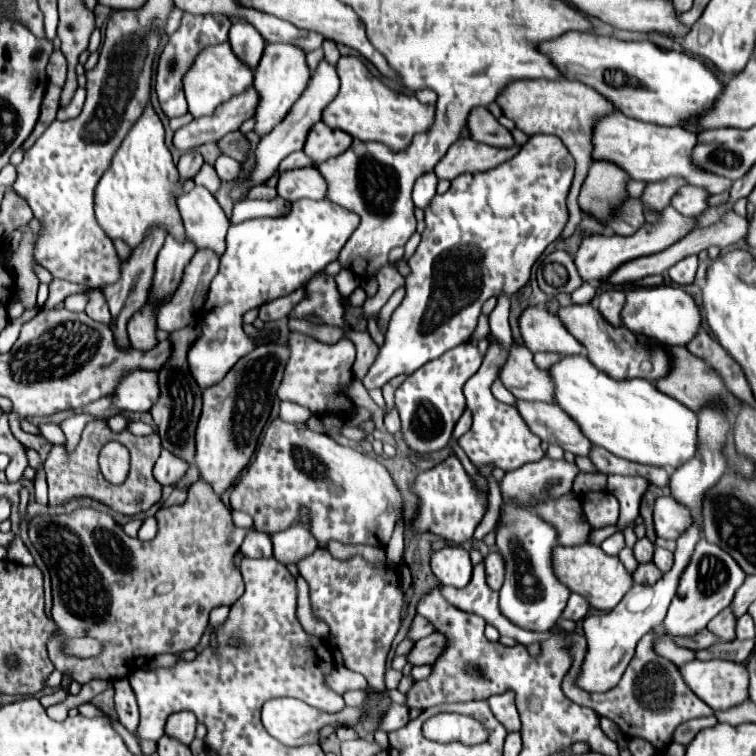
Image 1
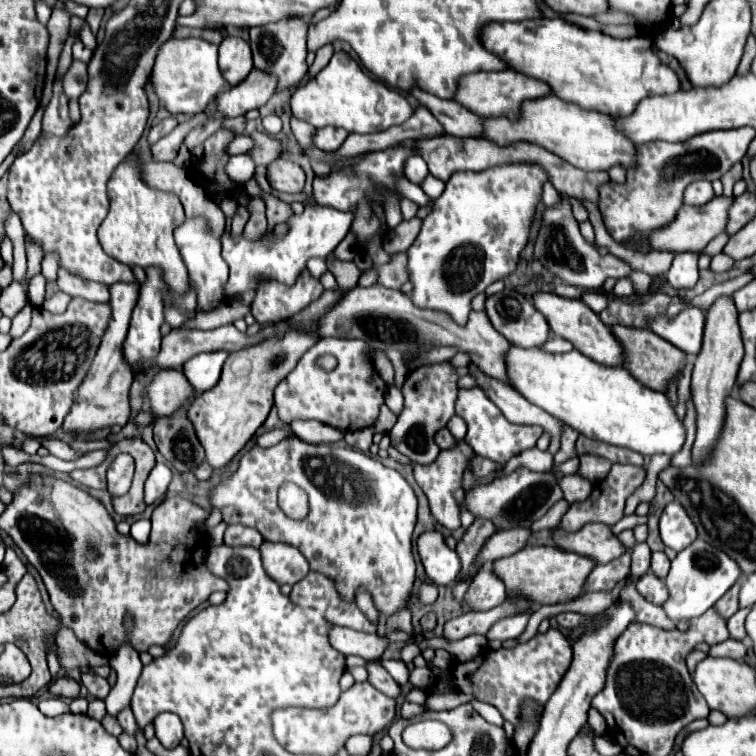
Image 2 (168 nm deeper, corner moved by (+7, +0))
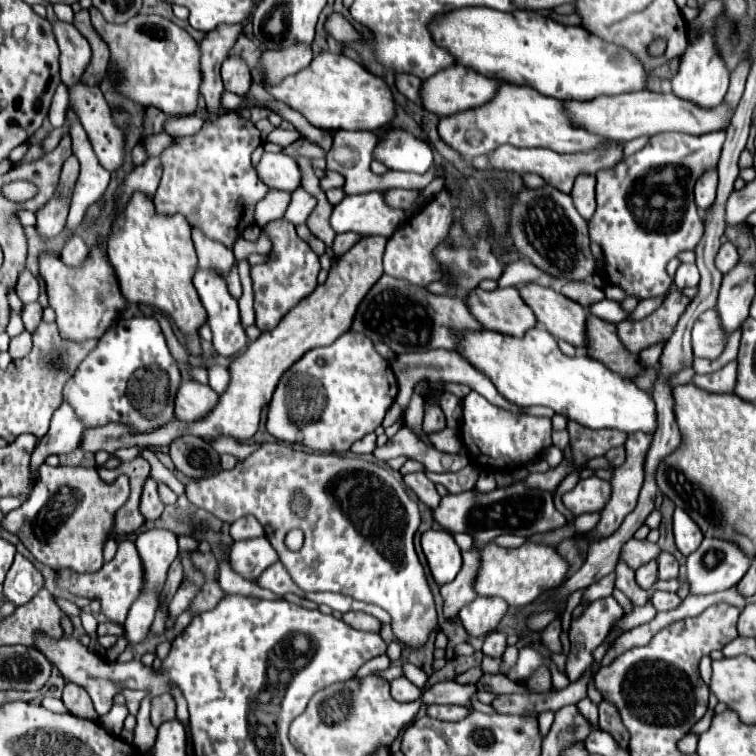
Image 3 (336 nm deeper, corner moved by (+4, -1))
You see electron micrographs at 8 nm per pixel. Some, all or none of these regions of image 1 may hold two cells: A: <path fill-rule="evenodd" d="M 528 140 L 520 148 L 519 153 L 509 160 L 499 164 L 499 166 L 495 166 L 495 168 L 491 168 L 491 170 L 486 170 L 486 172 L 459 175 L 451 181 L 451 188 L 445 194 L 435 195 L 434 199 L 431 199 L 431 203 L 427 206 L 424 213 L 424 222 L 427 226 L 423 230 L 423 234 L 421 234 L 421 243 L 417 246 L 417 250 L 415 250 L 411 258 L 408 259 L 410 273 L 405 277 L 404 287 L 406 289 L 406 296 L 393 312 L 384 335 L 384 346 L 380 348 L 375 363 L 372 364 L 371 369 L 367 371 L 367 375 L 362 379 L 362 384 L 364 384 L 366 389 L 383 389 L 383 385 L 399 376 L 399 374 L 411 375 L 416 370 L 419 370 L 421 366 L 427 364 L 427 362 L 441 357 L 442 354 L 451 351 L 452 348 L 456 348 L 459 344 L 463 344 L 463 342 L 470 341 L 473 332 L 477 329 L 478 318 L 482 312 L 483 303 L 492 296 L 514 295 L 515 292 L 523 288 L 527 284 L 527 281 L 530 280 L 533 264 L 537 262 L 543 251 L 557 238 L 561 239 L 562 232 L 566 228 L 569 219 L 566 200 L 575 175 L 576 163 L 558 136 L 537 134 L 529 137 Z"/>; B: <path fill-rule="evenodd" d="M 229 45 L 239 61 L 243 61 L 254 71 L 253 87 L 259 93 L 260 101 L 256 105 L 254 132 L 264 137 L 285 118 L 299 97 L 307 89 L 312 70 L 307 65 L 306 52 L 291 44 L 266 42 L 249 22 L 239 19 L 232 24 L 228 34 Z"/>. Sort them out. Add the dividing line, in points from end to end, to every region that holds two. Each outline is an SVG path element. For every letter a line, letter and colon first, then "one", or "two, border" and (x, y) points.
A: one
B: two, border (266, 42), (260, 60), (254, 70)

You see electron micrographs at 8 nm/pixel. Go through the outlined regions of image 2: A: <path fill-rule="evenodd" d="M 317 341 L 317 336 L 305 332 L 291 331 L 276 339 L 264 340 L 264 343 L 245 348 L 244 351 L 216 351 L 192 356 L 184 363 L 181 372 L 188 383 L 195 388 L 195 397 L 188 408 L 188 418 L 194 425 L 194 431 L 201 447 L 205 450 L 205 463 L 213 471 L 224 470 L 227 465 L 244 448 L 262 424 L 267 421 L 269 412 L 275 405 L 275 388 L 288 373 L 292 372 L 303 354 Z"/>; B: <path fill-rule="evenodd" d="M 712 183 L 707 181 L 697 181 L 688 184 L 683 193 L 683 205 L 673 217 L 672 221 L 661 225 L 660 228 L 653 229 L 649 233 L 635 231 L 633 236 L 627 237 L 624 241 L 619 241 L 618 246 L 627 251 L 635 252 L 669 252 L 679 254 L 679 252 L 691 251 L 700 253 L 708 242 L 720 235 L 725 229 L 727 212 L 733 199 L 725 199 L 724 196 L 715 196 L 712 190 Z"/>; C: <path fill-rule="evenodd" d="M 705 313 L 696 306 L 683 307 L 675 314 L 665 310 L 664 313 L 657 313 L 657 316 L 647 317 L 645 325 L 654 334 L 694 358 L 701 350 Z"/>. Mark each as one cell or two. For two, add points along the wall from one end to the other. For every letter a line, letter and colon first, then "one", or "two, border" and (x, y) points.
A: two, border (229, 353), (221, 367), (216, 383), (196, 394)
B: two, border (715, 197), (712, 197), (700, 206), (683, 205)
C: one

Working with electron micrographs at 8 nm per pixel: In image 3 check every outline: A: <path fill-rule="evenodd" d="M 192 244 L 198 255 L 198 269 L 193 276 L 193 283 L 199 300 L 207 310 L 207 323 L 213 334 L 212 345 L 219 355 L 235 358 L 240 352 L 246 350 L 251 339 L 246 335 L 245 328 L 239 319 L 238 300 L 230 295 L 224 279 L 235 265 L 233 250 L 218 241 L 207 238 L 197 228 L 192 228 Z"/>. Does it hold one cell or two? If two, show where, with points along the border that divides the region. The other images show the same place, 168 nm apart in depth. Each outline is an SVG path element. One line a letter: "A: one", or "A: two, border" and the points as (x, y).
A: two, border (198, 268), (217, 272), (223, 278)

